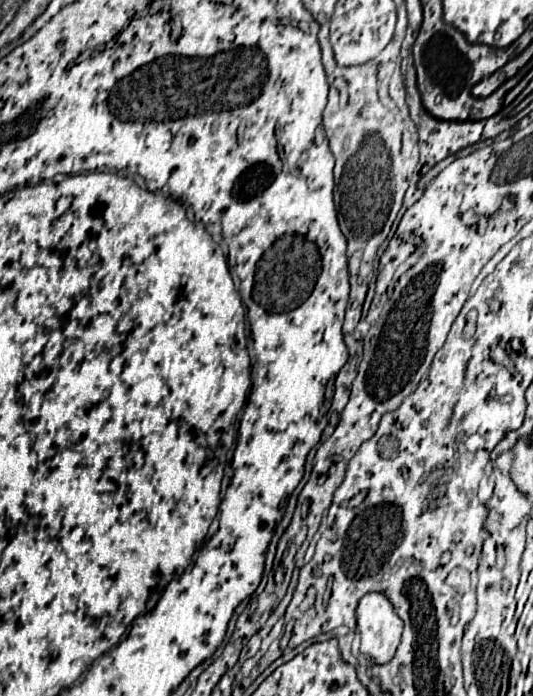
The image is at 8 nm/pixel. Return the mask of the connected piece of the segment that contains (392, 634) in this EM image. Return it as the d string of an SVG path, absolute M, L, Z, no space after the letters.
M383 591L377 593L365 593L357 605L357 631L361 635L361 653L375 665L387 663L393 659L397 645L401 643L403 623L393 607L393 603L387 599Z

